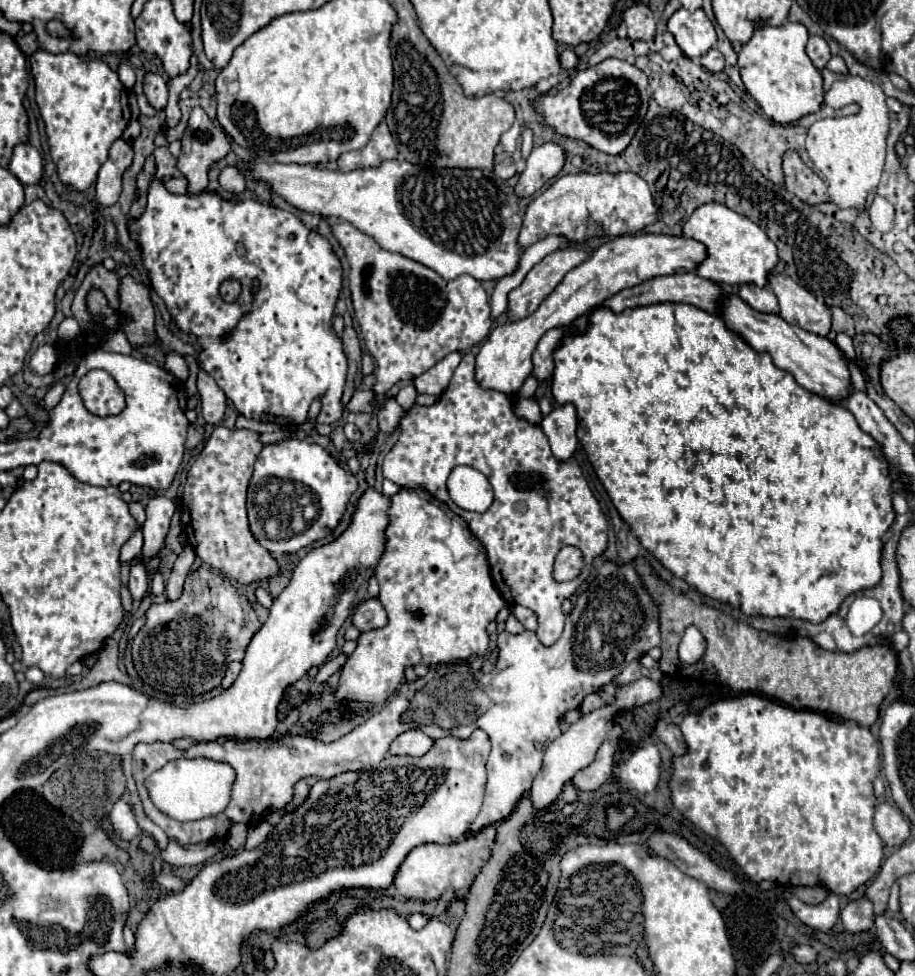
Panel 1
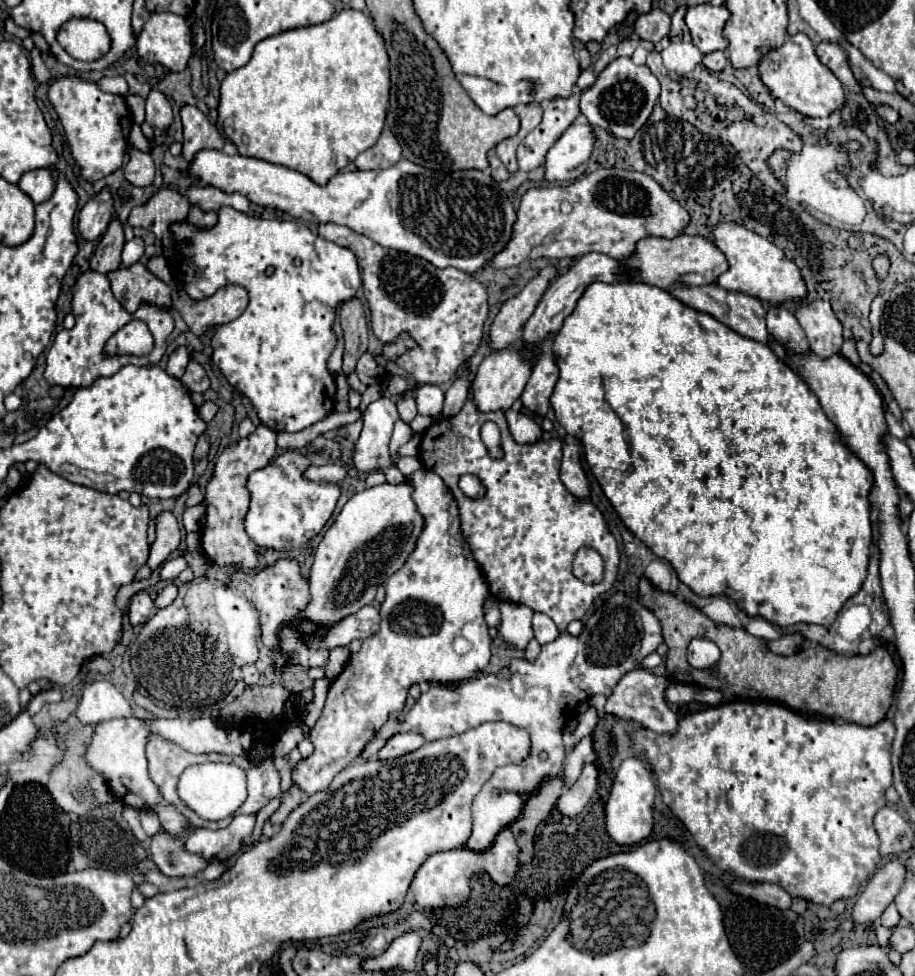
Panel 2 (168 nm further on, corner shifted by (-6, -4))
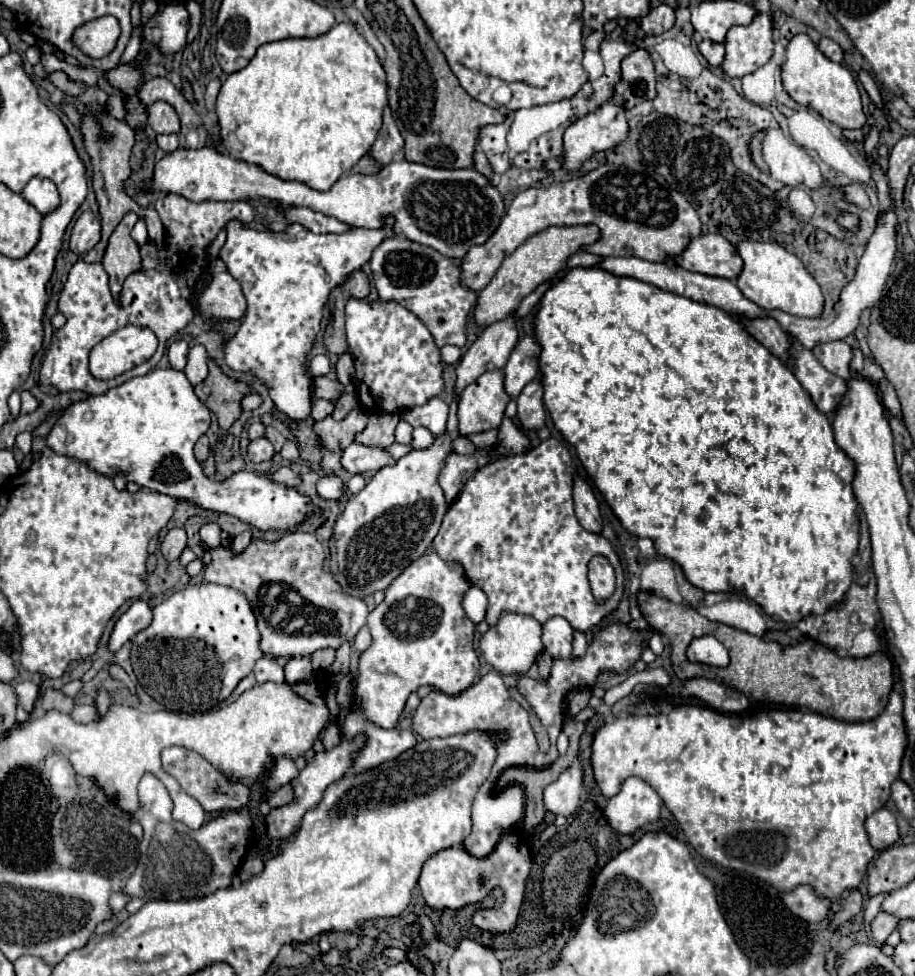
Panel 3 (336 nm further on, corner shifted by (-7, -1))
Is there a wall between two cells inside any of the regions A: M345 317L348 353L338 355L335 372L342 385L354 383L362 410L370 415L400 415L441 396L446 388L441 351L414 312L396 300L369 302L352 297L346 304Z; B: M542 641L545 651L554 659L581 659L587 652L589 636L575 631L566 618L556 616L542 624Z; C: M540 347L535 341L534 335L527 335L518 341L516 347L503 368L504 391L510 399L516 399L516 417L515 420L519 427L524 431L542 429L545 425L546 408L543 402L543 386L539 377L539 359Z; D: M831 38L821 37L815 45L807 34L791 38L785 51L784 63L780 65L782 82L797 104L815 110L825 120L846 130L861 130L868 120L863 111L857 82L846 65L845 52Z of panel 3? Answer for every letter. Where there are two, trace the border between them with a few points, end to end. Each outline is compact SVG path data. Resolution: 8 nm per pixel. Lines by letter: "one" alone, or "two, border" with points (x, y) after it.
A: two, border (348, 352), (352, 359), (354, 382)
B: two, border (576, 631), (573, 634), (573, 651), (571, 653), (573, 656)
C: two, border (538, 376), (526, 386), (516, 398)
D: two, border (818, 45), (818, 49), (831, 60), (843, 63)

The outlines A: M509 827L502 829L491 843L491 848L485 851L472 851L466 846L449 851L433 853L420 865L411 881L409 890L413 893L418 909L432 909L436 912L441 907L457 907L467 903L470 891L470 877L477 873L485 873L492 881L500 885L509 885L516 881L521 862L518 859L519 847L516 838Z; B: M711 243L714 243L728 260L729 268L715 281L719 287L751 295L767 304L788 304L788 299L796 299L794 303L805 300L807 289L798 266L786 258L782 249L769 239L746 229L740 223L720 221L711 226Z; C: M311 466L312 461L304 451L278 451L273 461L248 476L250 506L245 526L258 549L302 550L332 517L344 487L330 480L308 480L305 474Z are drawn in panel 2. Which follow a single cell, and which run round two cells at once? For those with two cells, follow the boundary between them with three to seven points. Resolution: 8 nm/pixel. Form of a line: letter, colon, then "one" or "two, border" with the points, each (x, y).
A: one
B: one
C: one

